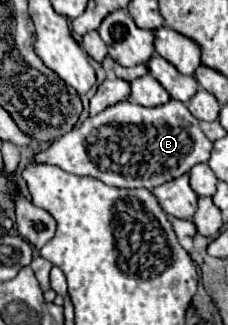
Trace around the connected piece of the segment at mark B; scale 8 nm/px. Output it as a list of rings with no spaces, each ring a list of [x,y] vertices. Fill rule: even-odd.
[[[125,99],[65,133],[47,151],[37,155],[37,163],[51,163],[75,175],[89,175],[111,187],[153,189],[181,177],[193,165],[205,163],[209,151],[211,141],[205,139],[199,121],[181,101],[171,99],[161,107],[147,109]]]

